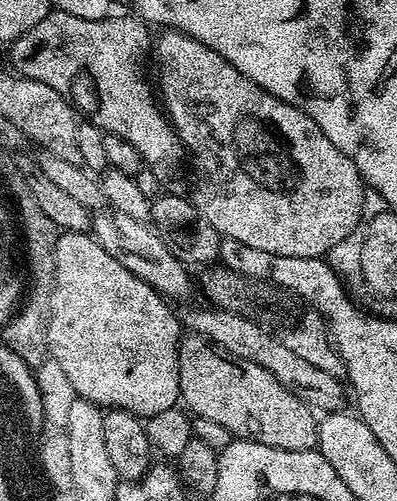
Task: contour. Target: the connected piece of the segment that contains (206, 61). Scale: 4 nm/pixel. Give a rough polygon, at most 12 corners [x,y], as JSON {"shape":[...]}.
{"shape":[[183,32],[156,88],[219,237],[325,257],[368,189],[296,106]]}

